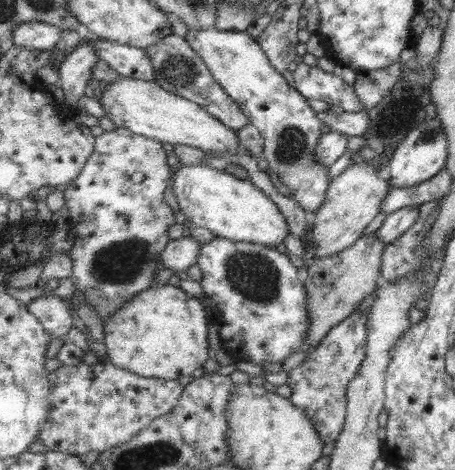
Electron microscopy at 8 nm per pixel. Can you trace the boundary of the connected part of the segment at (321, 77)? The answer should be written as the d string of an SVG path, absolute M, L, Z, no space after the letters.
M302 62L293 73L295 90L305 98L321 100L327 105L339 106L345 112L363 110L361 100L357 100L351 85L331 73Z

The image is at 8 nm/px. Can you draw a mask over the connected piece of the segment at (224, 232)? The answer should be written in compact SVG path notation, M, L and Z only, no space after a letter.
M182 164L173 170L171 187L187 224L206 228L216 237L274 248L288 236L287 221L277 205L249 180L235 178L200 164Z

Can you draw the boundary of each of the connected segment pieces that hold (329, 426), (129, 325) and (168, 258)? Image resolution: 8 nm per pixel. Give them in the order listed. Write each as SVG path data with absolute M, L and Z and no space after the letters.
M355 308L326 332L301 364L287 371L286 385L290 388L288 399L309 417L323 444L336 440L344 424L347 383L365 357L365 321L367 314Z
M178 286L151 287L135 296L131 302L125 304L115 316L109 320L102 320L104 343L107 359L118 367L129 369L141 376L149 378L179 380L190 375L195 368L201 368L207 360L207 318L205 310L199 300L193 296L185 296L185 290Z
M186 234L178 239L171 239L165 252L161 254L161 261L165 268L172 269L173 272L186 270L191 265L195 265L199 256L200 242Z

